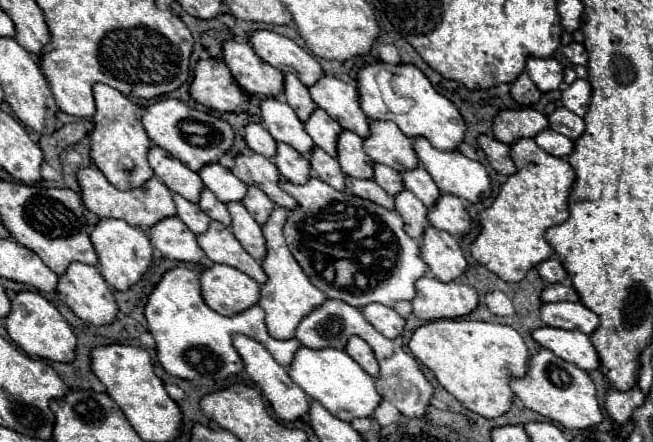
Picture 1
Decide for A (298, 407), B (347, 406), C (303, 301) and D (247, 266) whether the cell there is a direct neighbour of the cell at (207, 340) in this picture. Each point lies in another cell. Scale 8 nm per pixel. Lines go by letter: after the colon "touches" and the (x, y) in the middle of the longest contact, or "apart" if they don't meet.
A: touches (257, 342)
B: touches (293, 356)
C: touches (266, 326)
D: apart

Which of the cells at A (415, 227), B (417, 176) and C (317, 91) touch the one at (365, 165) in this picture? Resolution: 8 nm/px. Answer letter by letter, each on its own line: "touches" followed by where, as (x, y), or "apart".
A: apart
B: apart
C: touches (355, 132)

